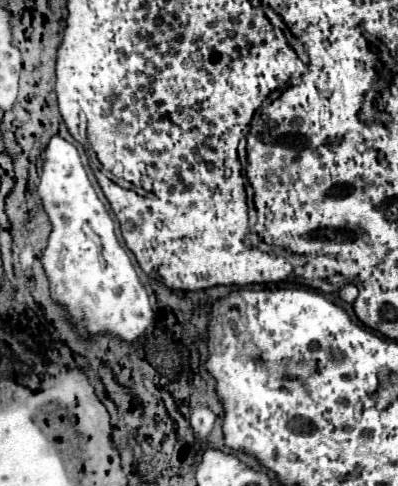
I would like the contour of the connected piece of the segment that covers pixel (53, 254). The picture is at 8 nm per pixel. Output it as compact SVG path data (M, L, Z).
M53 136L45 148L39 198L53 224L41 260L51 280L51 298L65 304L91 334L109 332L135 344L153 322L147 290L115 236L113 218L96 194L77 148L61 136Z

